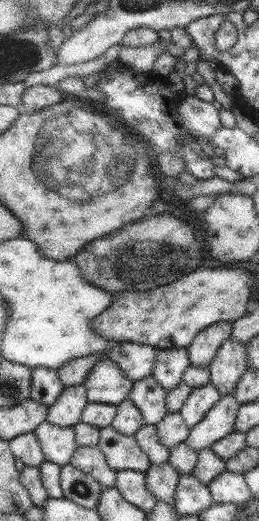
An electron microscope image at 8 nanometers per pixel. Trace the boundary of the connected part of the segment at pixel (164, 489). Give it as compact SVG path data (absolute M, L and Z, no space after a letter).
M170 462L167 464L152 464L146 472L149 492L154 494L158 501L167 504L176 504L176 490L182 474Z

